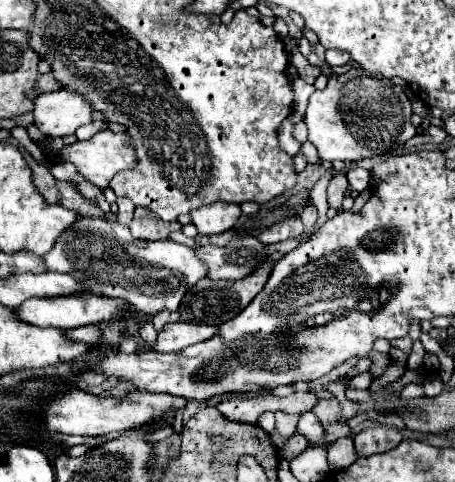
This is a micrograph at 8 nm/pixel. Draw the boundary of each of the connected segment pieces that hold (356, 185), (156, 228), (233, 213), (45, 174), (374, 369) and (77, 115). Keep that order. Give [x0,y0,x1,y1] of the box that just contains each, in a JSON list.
[[346,166,370,192],[130,206,182,240],[190,202,242,234],[24,152,60,204],[368,350,390,378],[34,92,92,138]]

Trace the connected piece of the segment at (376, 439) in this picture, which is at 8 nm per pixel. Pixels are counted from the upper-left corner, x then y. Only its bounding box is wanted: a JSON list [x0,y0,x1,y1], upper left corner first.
[354,426,404,456]

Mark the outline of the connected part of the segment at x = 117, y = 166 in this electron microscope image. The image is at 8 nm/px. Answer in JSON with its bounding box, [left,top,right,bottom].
[62,130,136,188]

